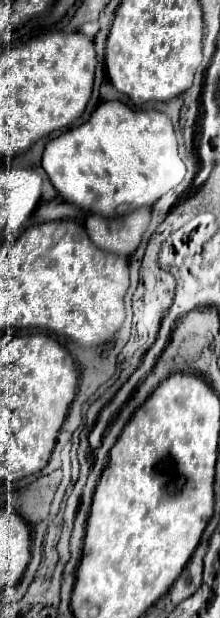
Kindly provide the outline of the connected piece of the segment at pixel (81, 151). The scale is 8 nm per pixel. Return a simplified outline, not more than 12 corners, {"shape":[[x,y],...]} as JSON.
{"shape":[[103,101],[47,143],[65,203],[151,207],[185,177],[171,119]]}

